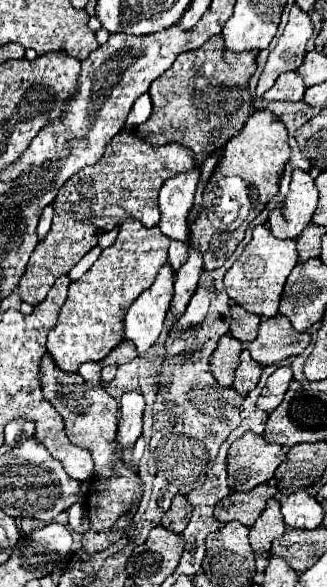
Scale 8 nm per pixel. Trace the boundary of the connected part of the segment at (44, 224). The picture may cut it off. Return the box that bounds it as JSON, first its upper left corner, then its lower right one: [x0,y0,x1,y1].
[37,206,53,240]

